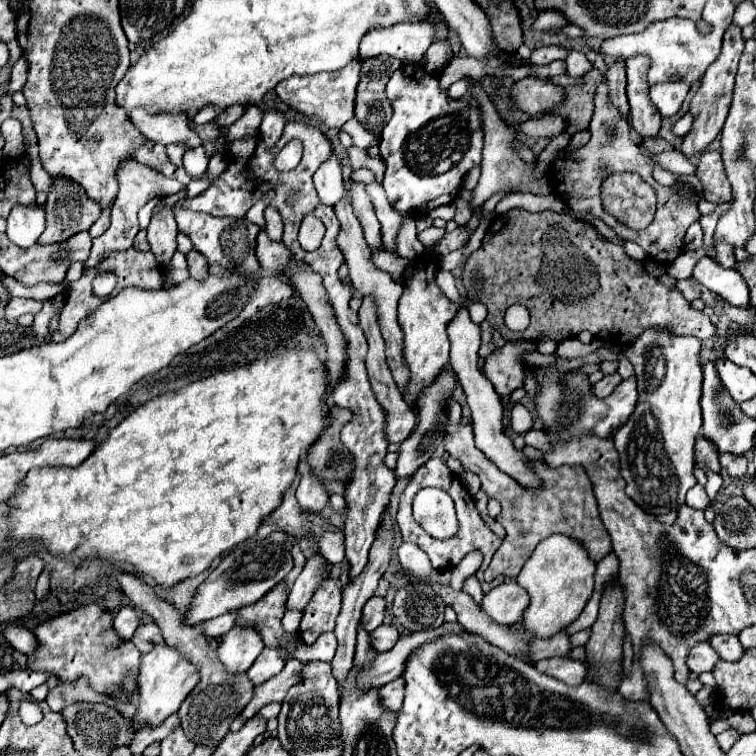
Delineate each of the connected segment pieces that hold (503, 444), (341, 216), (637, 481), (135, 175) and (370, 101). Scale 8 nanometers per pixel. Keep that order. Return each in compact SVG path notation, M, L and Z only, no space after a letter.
M460 308L460 314L448 324L448 336L450 336L450 366L456 370L456 376L464 388L464 394L468 398L468 406L472 410L472 426L474 426L474 438L476 446L506 474L516 478L524 486L538 486L538 478L528 468L528 460L522 456L520 450L512 446L512 440L504 436L502 432L502 404L500 396L496 394L492 382L482 374L478 368L478 348L480 348L480 326L474 324L468 316L466 308Z
M344 180L344 198L334 206L334 212L336 212L336 218L340 220L340 234L338 234L338 246L346 258L346 264L350 268L350 280L352 280L352 286L354 290L358 290L362 296L368 296L372 294L376 298L376 304L378 304L378 314L380 314L380 330L382 330L382 336L386 340L386 360L388 360L388 366L390 366L390 372L394 376L394 382L398 386L400 392L404 392L404 388L408 386L410 382L410 370L408 370L408 364L404 360L404 332L398 324L398 312L396 312L396 306L398 306L398 298L402 294L402 284L396 284L392 280L392 276L388 272L382 272L378 270L370 256L372 252L368 250L368 244L364 240L364 232L362 232L362 226L354 214L354 208L352 208L352 182L350 180Z
M646 330L632 346L626 348L626 356L634 366L638 378L638 404L622 426L614 434L614 444L620 454L620 474L626 480L626 494L648 514L666 514L678 510L684 504L686 492L696 484L692 474L694 466L694 442L702 426L700 412L700 340L694 336L672 336L666 330Z
M126 158L124 162L120 162L120 166L116 170L116 180L118 180L118 196L116 196L114 206L112 206L112 224L102 236L94 238L94 246L92 246L90 258L84 262L88 268L98 266L100 260L104 258L104 254L108 254L112 250L126 250L126 248L132 246L134 236L140 230L136 214L152 196L156 196L156 194L176 194L176 192L182 190L182 184L178 180L166 178L160 172L156 172L154 168L136 162L134 158Z
M380 54L362 62L354 116L374 134L382 132L384 124L392 118L392 106L386 98L386 84L400 66L402 62L388 54Z

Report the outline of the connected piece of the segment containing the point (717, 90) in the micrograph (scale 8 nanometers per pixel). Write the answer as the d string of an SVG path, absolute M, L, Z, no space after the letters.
M730 26L724 34L720 56L704 72L704 76L700 80L700 88L698 88L696 96L692 98L692 102L690 102L688 112L692 114L694 122L692 122L690 132L682 138L682 146L680 146L680 152L686 158L696 156L698 152L704 152L714 142L714 138L720 134L722 124L724 124L726 114L728 114L728 106L732 102L732 86L734 86L734 76L736 76L736 70L738 70L738 58L740 58L742 50L744 50L744 38L740 34L740 28Z

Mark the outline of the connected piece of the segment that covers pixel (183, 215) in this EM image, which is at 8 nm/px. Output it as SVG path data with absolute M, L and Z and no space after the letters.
M176 210L176 222L178 222L178 230L184 232L194 248L198 252L202 252L208 258L210 264L210 272L214 274L222 274L226 268L236 268L240 272L252 274L252 276L260 276L260 264L256 262L256 234L260 232L260 228L244 218L216 218L204 212L192 212L192 210Z

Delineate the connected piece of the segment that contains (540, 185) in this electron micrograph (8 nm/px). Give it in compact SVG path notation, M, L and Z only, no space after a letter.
M472 80L470 86L472 96L480 102L480 110L482 110L482 126L484 126L484 152L482 152L482 176L478 186L472 190L472 208L482 206L492 194L496 192L504 192L504 190L520 190L520 192L532 192L538 196L548 196L552 194L552 188L548 184L548 180L536 180L532 176L532 166L528 166L514 150L514 138L516 132L510 130L508 124L502 122L502 118L498 116L492 100L488 98L488 94L484 92L484 88L480 86L480 82Z

